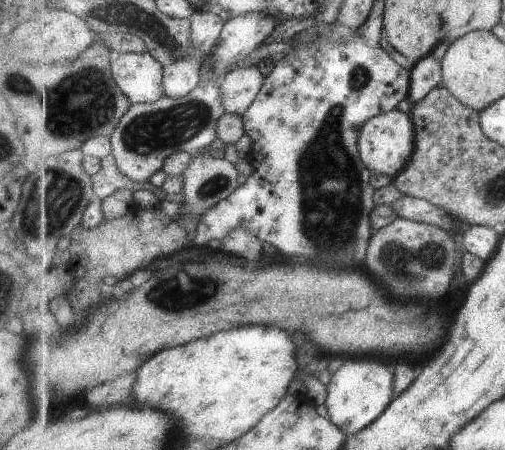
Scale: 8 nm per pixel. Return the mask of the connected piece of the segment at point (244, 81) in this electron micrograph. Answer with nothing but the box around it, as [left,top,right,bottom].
[222,66,266,117]

